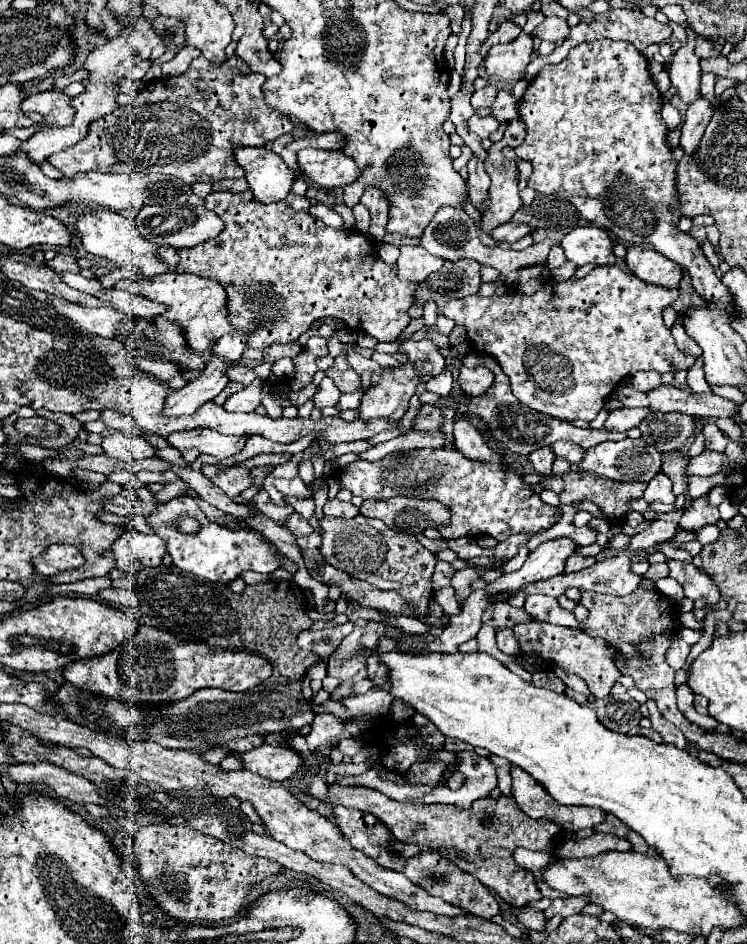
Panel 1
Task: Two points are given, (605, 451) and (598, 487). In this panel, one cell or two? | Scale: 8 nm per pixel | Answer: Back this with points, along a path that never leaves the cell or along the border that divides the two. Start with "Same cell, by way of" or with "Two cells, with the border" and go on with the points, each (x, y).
Two cells, with the border (576, 467), (577, 471), (587, 472), (593, 474), (594, 476), (607, 478), (608, 480), (615, 480), (616, 482), (640, 481), (647, 483)

